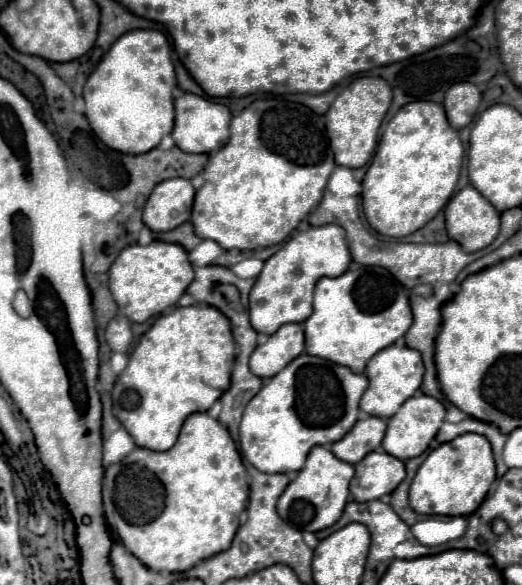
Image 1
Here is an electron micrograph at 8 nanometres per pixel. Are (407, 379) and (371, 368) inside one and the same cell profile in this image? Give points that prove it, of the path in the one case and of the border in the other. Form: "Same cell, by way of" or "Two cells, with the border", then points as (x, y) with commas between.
Same cell, by way of (407, 385), (385, 368)

